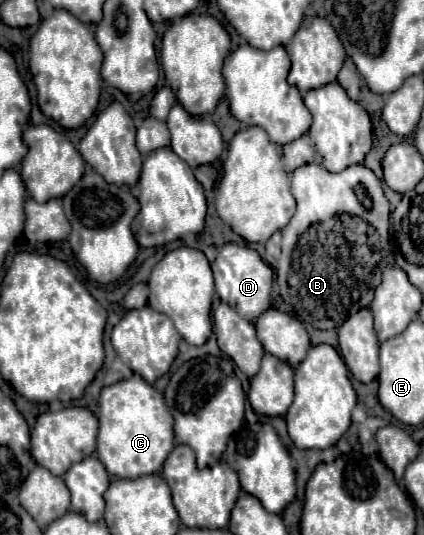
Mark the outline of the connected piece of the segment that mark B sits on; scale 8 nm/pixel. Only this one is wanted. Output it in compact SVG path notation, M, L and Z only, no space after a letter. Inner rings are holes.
M317 163L303 165L293 171L291 193L297 201L297 211L289 225L281 231L281 259L275 267L277 283L281 287L279 293L287 305L291 305L291 309L297 305L307 309L307 313L303 311L299 317L301 321L311 323L317 329L337 329L347 317L355 315L363 307L369 307L373 301L373 291L381 283L381 275L389 265L389 201L383 193L381 181L365 165L349 167L343 173L329 173ZM357 183L361 183L371 197L367 221L377 229L383 241L367 239L369 223L365 221L365 207L359 203L353 191ZM345 213L347 233L361 233L361 241L349 237L345 245ZM315 321L319 321L319 325Z

